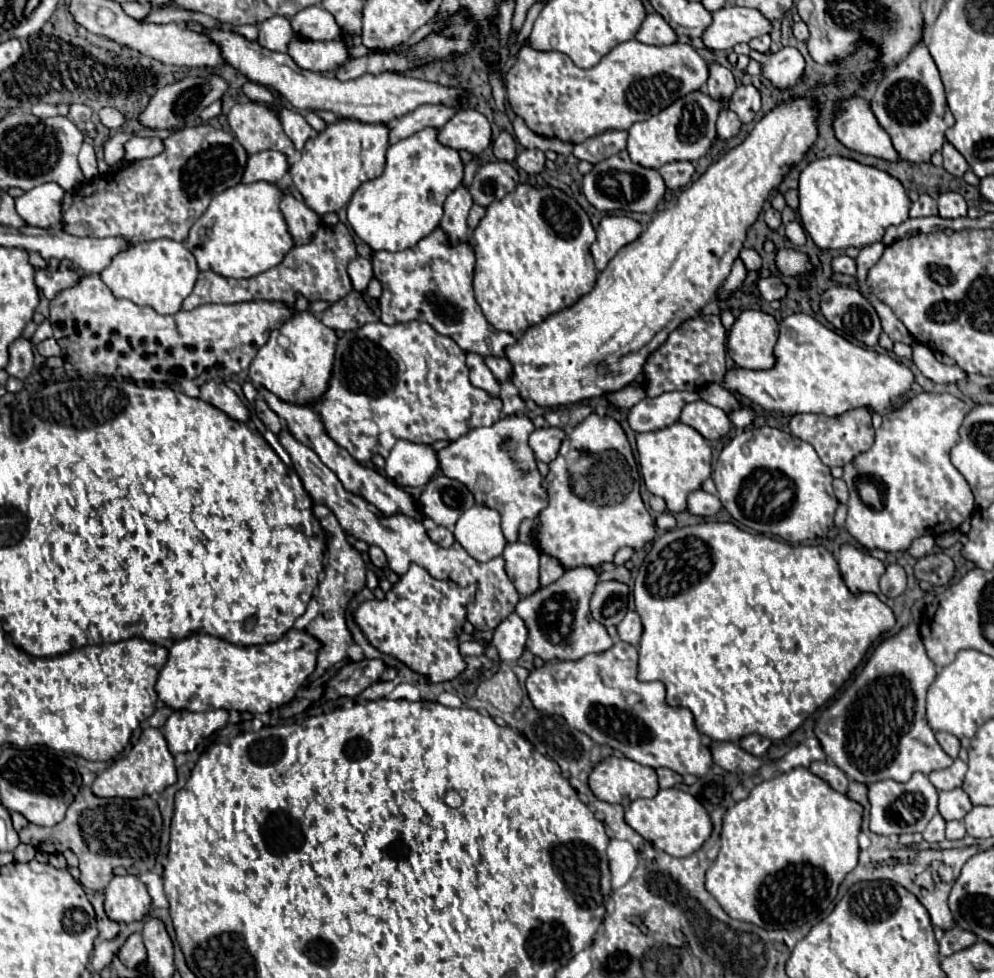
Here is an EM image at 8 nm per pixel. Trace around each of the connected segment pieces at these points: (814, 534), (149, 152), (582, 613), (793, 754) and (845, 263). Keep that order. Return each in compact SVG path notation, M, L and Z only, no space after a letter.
M762 426L744 430L736 436L722 450L712 480L718 488L718 500L722 506L736 522L752 532L800 544L826 536L834 528L838 500L832 490L830 468L822 464L812 444L778 428Z
M132 136L124 144L124 162L136 162L142 158L150 158L162 152L162 140L160 138L142 138L142 136Z
M608 564L570 568L556 582L542 586L530 596L520 598L520 602L516 604L516 614L528 628L526 648L534 656L542 658L544 662L552 660L554 656L558 656L560 660L578 660L590 652L604 652L606 648L610 648L610 644L614 644L606 628L590 616L588 606L594 586L600 574L606 570L610 570Z
M800 744L800 746L796 746L794 750L790 750L784 758L780 758L780 760L774 762L774 764L776 764L782 772L788 772L788 770L798 768L798 766L808 768L810 762L814 762L814 760L826 760L824 750L822 750L820 746L818 746L818 748L808 748L808 746Z
M842 254L842 256L836 256L836 258L832 260L832 270L854 276L854 274L856 274L856 262L854 262L850 256Z

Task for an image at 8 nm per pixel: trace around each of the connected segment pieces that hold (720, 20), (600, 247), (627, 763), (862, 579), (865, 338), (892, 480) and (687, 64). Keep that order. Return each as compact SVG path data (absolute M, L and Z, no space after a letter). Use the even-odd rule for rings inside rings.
M726 4L712 14L714 22L704 32L702 40L712 50L730 50L734 44L748 42L756 36L772 32L772 22L756 8L740 8Z
M604 216L598 230L596 240L592 244L592 256L596 270L602 272L608 262L616 256L620 248L634 242L642 234L642 226L628 216Z
M608 756L590 774L590 788L596 798L628 808L638 798L654 798L660 790L652 768L628 758Z
M842 544L840 554L838 554L838 566L840 566L840 574L846 586L852 592L874 592L884 600L878 588L878 580L882 572L886 570L886 566L880 560L872 558L862 548Z
M828 288L820 298L820 310L824 318L846 338L852 338L868 348L878 346L878 338L882 332L880 318L872 304L856 288Z
M948 392L914 394L902 406L884 414L874 446L844 466L842 480L850 490L846 530L864 548L904 552L912 540L924 534L940 536L956 530L972 514L972 490L950 462L950 450L960 442L958 428L970 410L970 404ZM862 476L874 476L882 482L882 508L868 506L860 500L856 480Z
M628 40L612 48L592 68L578 68L562 52L556 50L542 52L532 48L528 42L522 42L516 54L516 64L506 72L506 92L512 110L526 122L530 130L546 138L556 136L562 142L578 144L606 130L628 130L634 122L644 120L644 116L658 114L674 100L702 88L706 76L708 76L706 62L696 54L696 50L690 44L682 42L670 46L646 46L638 40Z

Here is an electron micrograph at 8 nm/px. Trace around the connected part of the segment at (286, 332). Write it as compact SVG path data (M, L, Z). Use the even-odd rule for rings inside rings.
M298 312L280 328L276 328L268 342L258 350L250 364L250 382L258 388L264 386L280 400L296 406L314 406L328 390L336 354L336 332L324 326L314 314ZM284 340L284 342L282 342Z

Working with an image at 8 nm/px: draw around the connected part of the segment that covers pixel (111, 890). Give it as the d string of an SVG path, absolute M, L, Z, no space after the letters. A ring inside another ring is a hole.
M132 874L114 876L106 886L104 894L104 908L108 918L120 924L142 920L152 908L152 898L146 884Z

